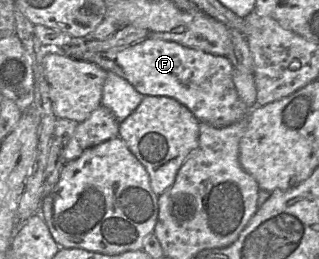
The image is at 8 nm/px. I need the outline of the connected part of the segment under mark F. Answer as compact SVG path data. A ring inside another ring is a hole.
M146 38L123 48L85 53L82 60L116 73L145 96L168 96L178 100L200 122L213 126L235 123L247 118L250 111L238 95L232 79L234 66L226 56L213 55L172 41Z

